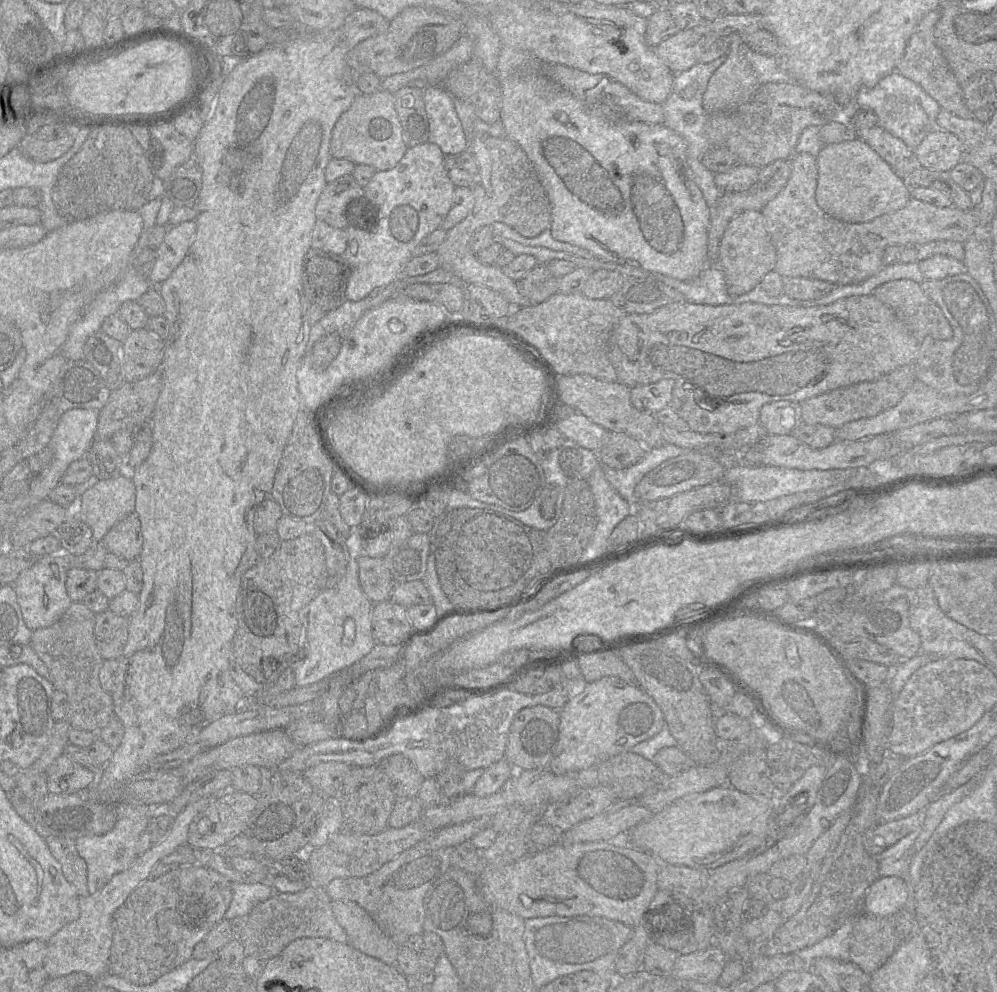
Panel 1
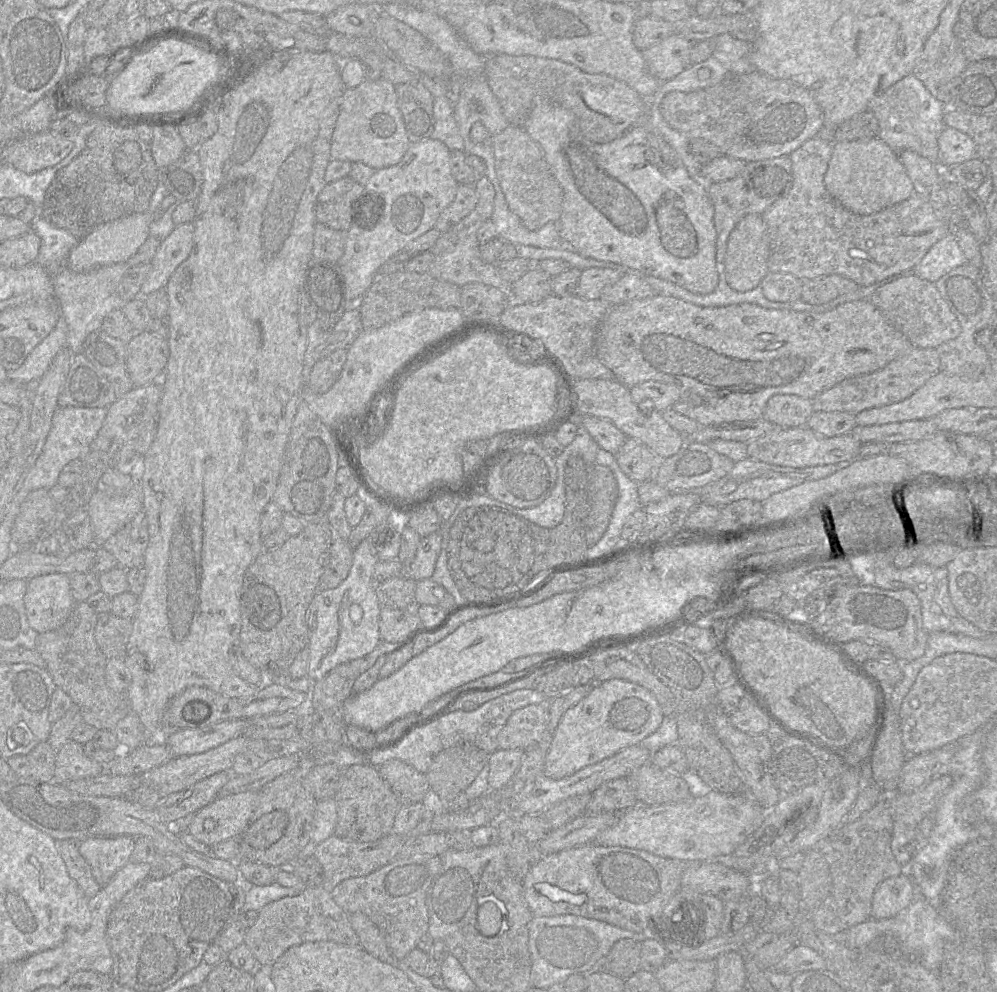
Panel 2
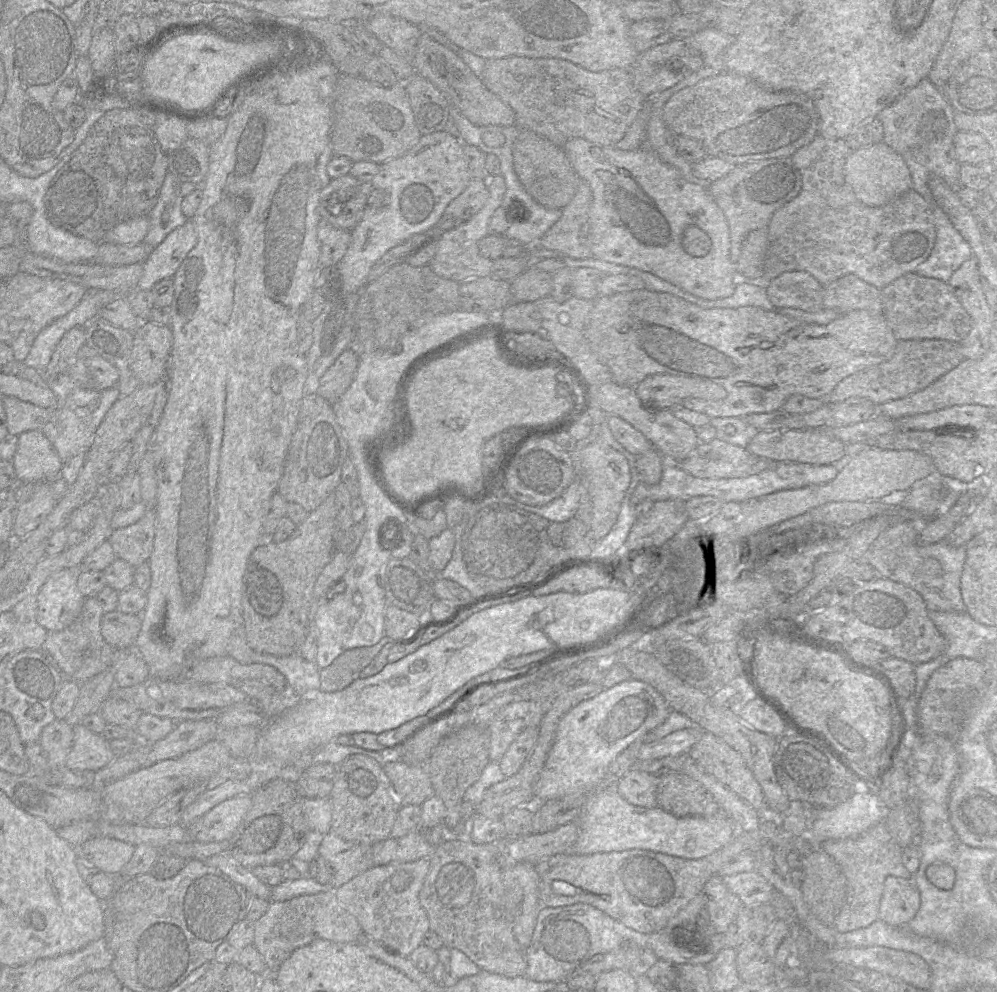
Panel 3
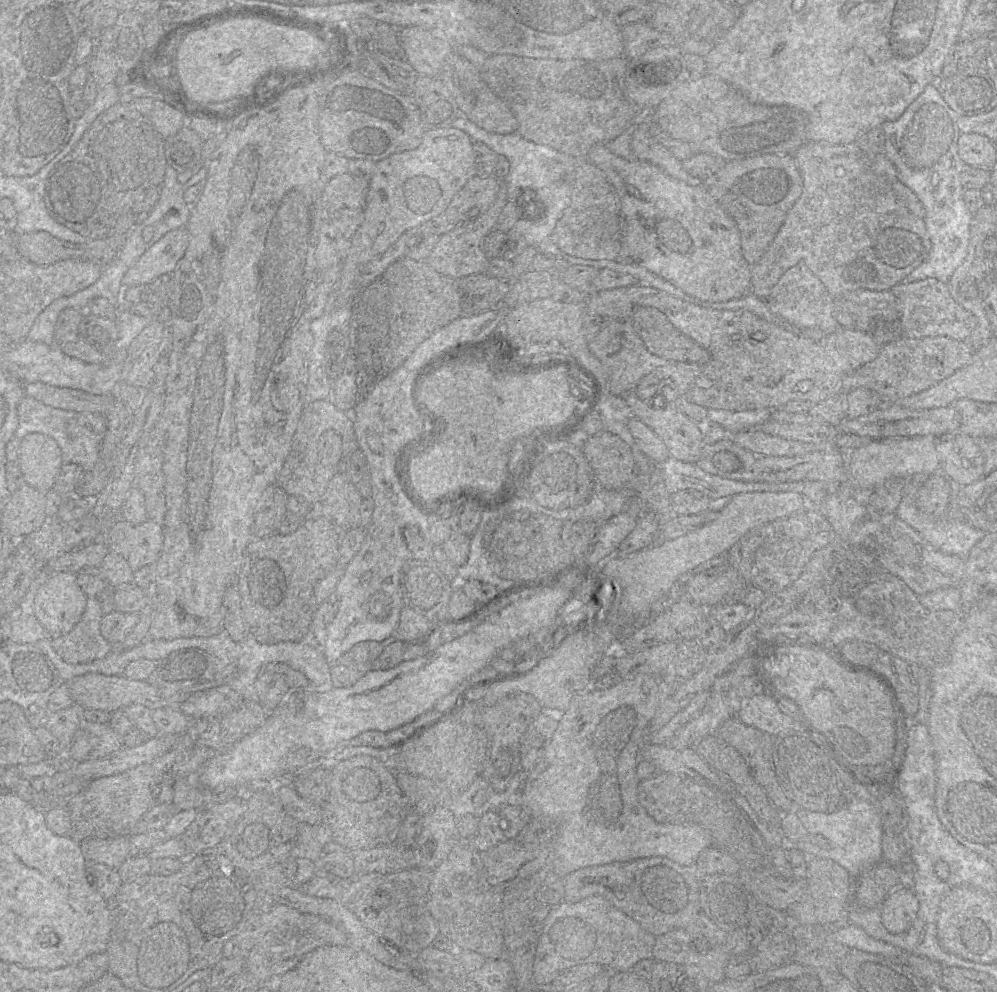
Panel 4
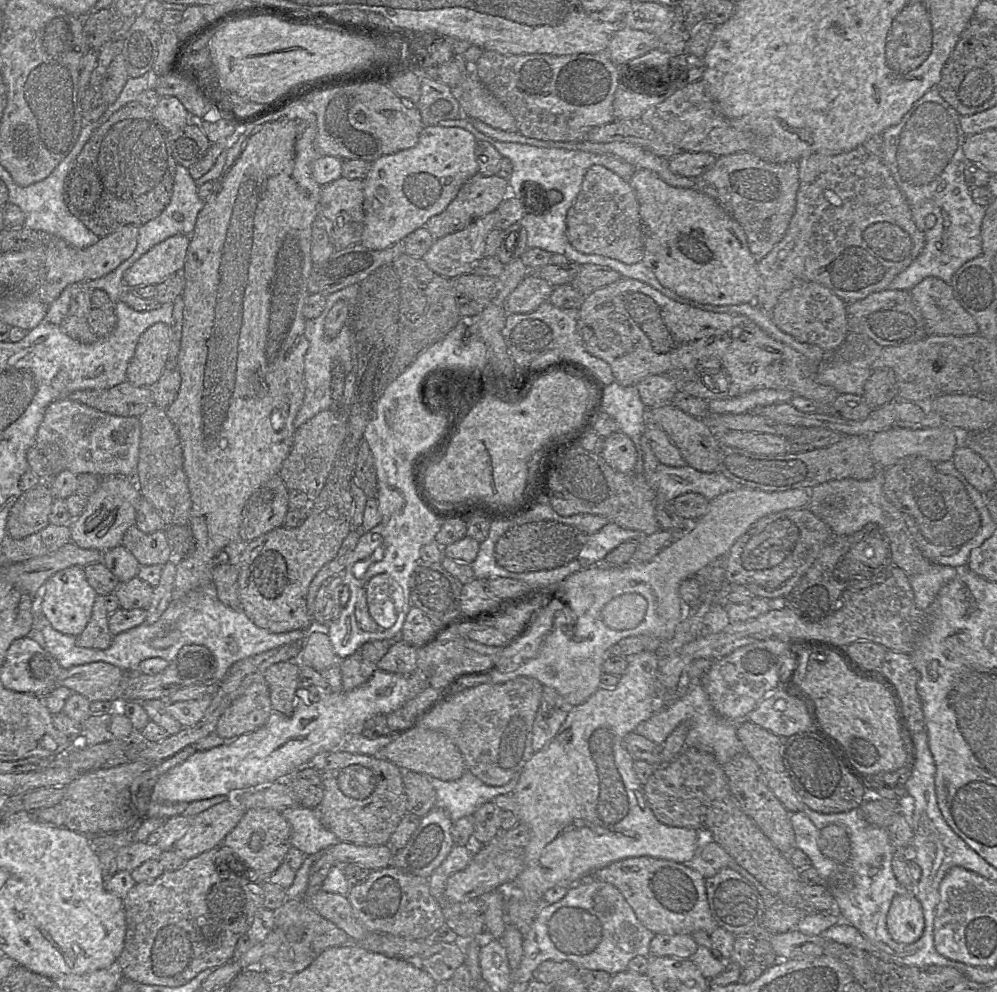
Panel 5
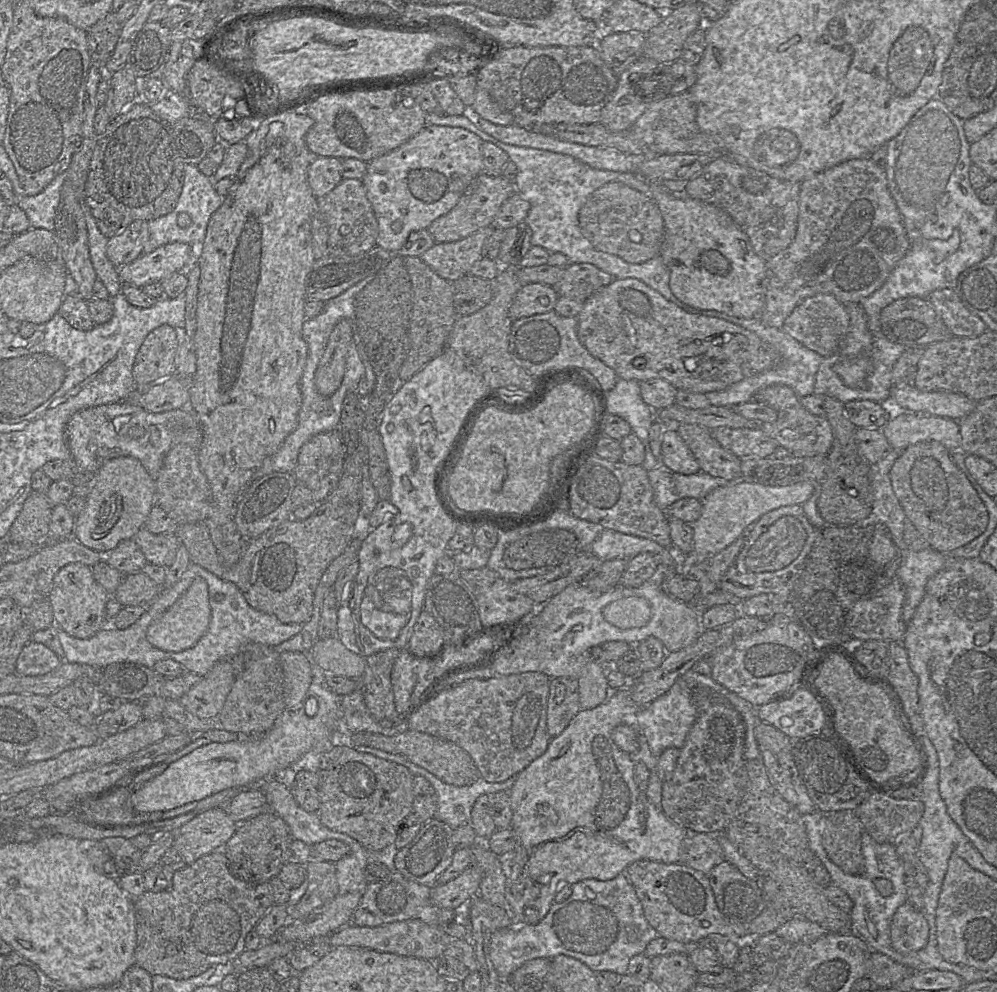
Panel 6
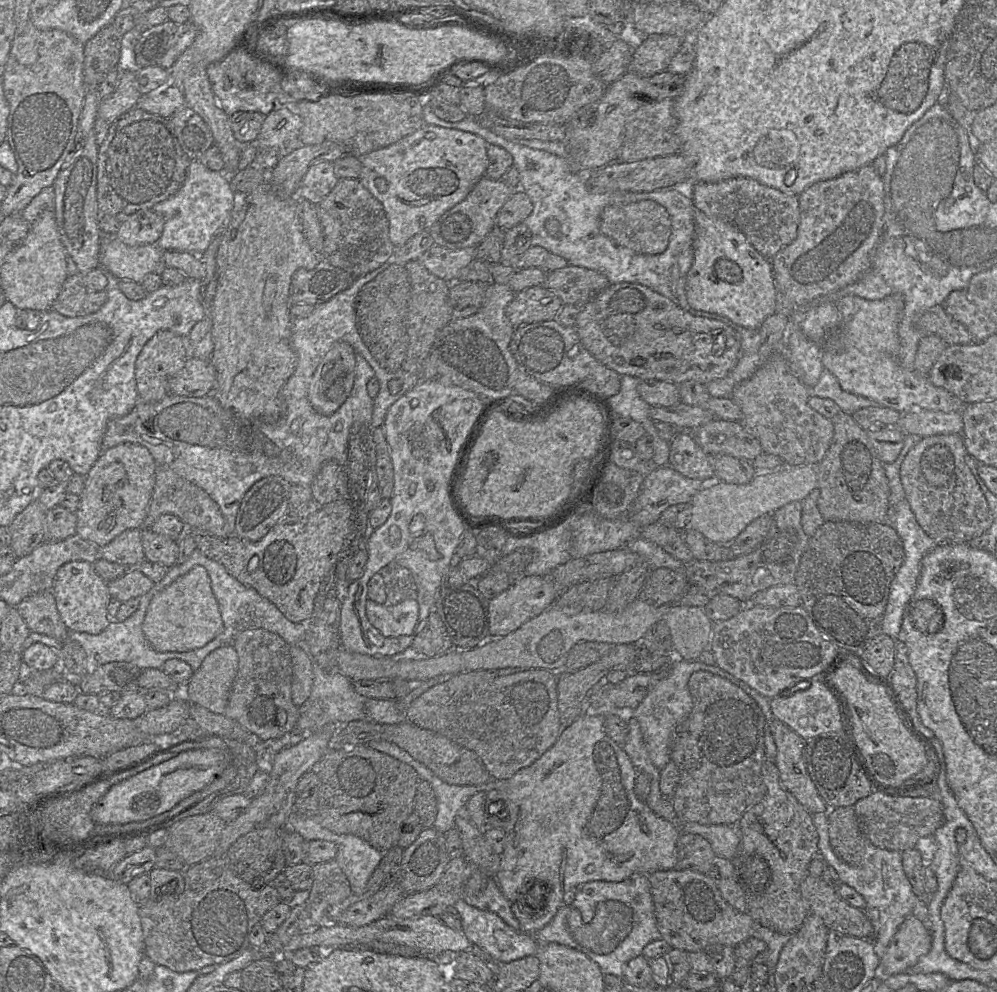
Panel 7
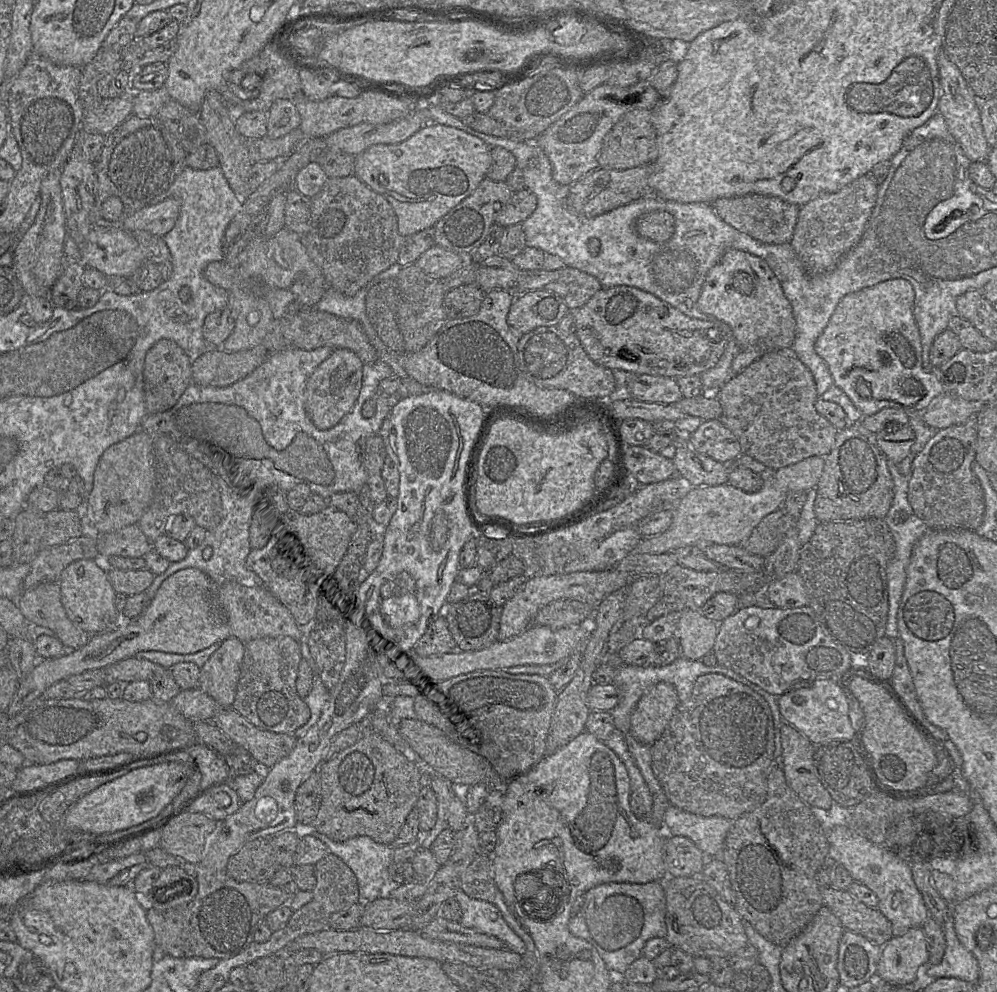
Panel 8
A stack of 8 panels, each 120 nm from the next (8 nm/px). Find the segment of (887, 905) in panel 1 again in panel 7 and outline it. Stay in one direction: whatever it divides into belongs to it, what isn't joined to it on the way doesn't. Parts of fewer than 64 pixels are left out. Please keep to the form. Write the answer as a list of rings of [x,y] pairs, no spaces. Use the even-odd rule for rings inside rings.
[[[913,914],[899,926],[888,946],[880,953],[880,975],[895,975],[908,971],[932,945],[931,932]]]

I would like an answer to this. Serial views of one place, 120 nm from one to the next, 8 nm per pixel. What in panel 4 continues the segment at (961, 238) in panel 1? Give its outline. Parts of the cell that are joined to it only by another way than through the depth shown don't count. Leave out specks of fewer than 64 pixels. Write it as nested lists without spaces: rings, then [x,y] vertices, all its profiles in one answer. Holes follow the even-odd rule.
[[[807,141],[797,149],[794,158],[802,177],[803,191],[767,251],[751,266],[752,294],[766,300],[781,276],[797,264],[804,264],[834,298],[857,289],[888,291],[926,259],[931,241],[922,203],[898,177],[876,174],[855,142],[831,144]]]

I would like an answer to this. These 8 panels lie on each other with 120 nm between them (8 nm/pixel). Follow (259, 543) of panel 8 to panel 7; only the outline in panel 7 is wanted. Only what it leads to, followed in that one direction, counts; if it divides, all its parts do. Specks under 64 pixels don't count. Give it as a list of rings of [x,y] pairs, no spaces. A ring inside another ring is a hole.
[[[273,475],[257,481],[244,495],[236,516],[234,535],[249,541],[262,539],[290,513],[293,484]]]

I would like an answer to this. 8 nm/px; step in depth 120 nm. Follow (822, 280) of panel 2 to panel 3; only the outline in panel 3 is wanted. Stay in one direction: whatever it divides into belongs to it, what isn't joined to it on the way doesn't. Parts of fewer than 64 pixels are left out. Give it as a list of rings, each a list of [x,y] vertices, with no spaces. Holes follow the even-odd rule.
[[[846,275],[824,287],[823,307],[833,309],[839,315],[854,310],[881,315],[882,291],[854,275]]]

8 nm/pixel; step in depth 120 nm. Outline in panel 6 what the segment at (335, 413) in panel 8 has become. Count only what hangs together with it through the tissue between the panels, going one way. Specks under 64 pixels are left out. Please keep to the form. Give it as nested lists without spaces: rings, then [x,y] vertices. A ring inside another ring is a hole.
[[[342,319],[330,334],[315,373],[316,388],[323,396],[334,394],[343,381],[347,354],[353,341],[353,326],[350,321]]]

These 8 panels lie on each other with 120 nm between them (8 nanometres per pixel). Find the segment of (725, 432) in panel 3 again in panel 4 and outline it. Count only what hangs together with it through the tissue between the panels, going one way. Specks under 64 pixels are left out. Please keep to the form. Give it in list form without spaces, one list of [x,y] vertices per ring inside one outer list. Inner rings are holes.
[[[708,409],[707,421],[718,424],[732,434],[746,429],[758,429],[768,421],[774,410],[759,409],[752,411],[729,411],[724,409]]]

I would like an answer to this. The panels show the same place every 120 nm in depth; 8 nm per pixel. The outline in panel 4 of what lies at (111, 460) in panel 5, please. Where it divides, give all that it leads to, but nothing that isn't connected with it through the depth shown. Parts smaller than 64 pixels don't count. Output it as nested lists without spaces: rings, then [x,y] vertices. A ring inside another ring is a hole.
[[[24,396],[18,405],[17,416],[18,425],[14,436],[22,439],[27,434],[40,433],[51,437],[61,450],[63,463],[75,463],[87,471],[101,461],[100,444],[107,430],[104,415],[53,408],[34,398]]]

